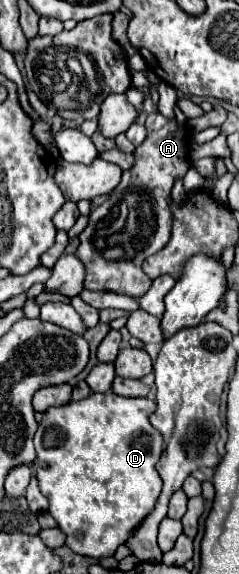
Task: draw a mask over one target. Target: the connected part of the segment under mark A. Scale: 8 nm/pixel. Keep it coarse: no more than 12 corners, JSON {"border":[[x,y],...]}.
{"border":[[162,113],[122,181],[92,199],[84,289],[140,297],[172,231],[188,127]]}

